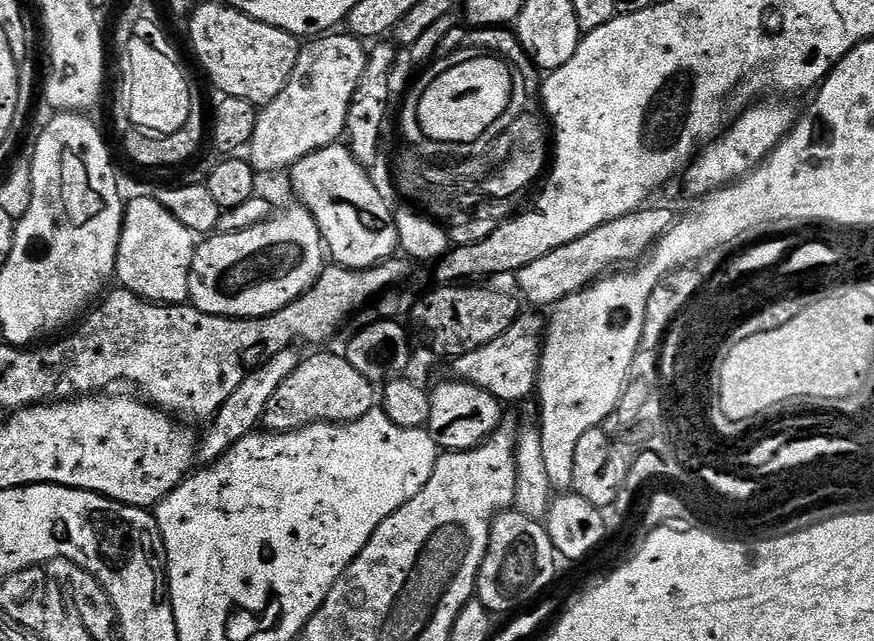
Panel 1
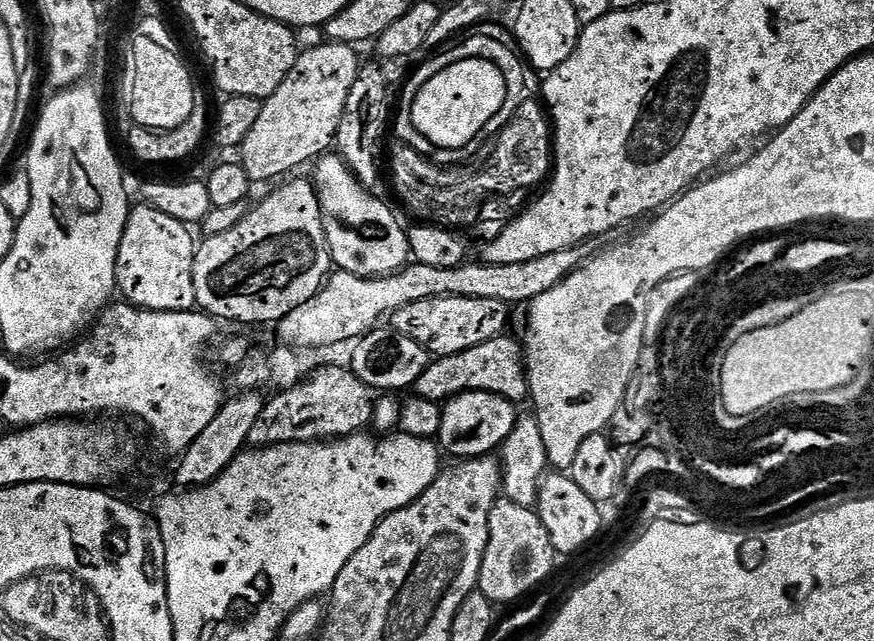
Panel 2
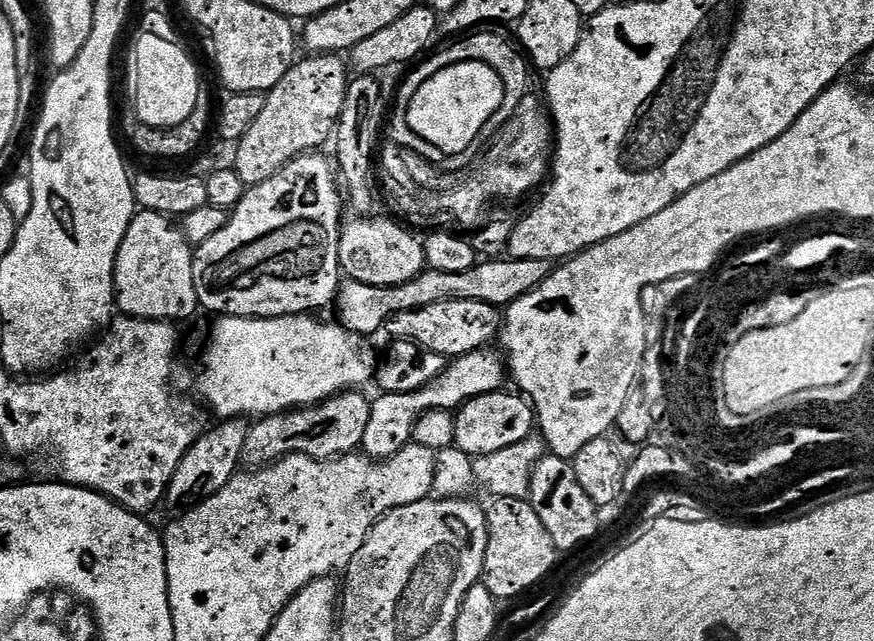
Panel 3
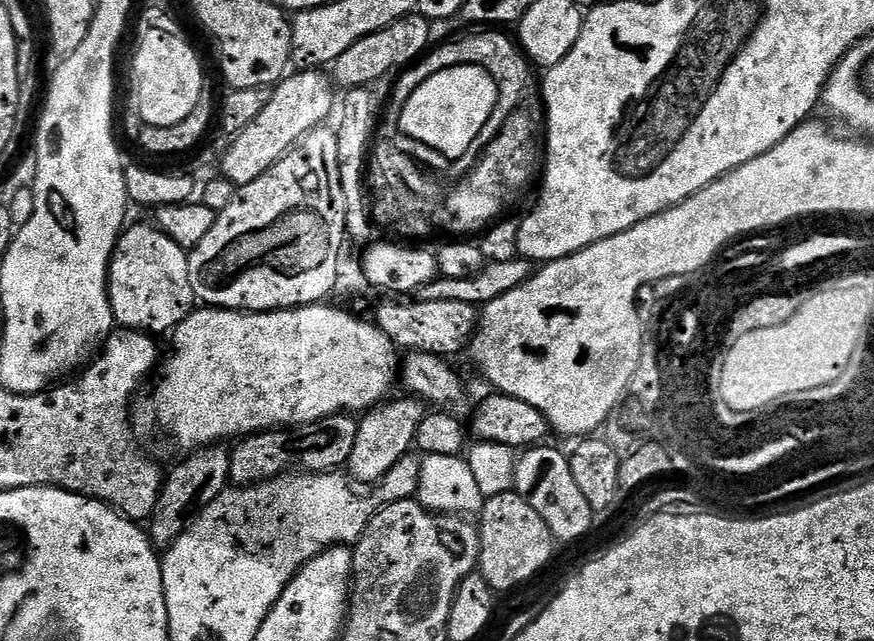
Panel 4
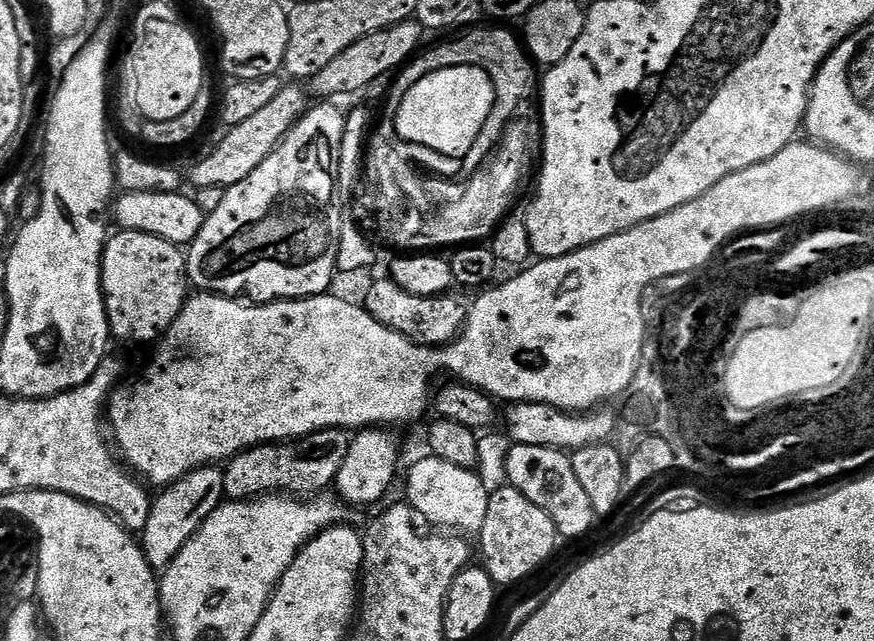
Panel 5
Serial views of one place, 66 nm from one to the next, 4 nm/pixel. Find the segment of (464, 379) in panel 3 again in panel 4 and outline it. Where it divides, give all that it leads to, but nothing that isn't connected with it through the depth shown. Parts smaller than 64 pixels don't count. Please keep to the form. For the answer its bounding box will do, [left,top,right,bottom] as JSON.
[346,398,426,486]

